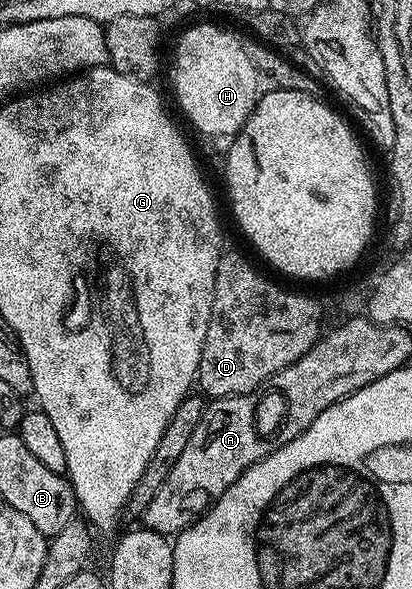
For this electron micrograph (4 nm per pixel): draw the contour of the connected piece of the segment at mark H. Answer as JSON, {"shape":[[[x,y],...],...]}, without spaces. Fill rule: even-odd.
{"shape":[[[200,23],[197,27],[186,28],[176,43],[176,52],[172,55],[172,87],[176,90],[176,103],[181,113],[204,135],[224,140],[234,137],[246,125],[258,101],[262,101],[266,93],[297,91],[307,95],[321,94],[319,85],[302,68],[283,59],[279,50],[261,43],[255,37],[244,35],[227,31],[224,27],[215,27],[212,23]]]}

